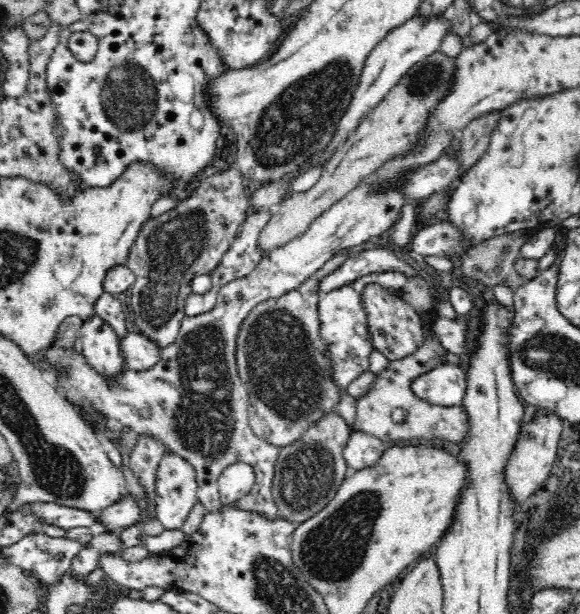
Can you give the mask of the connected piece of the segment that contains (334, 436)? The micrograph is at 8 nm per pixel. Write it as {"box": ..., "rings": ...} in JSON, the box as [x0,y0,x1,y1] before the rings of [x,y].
{"box":[270,414,350,526],"rings":[[[326,414],[318,424],[310,426],[306,436],[279,450],[275,478],[270,490],[278,517],[298,526],[310,520],[311,516],[320,512],[334,498],[349,475],[343,452],[350,436],[348,426],[338,414]]]}

